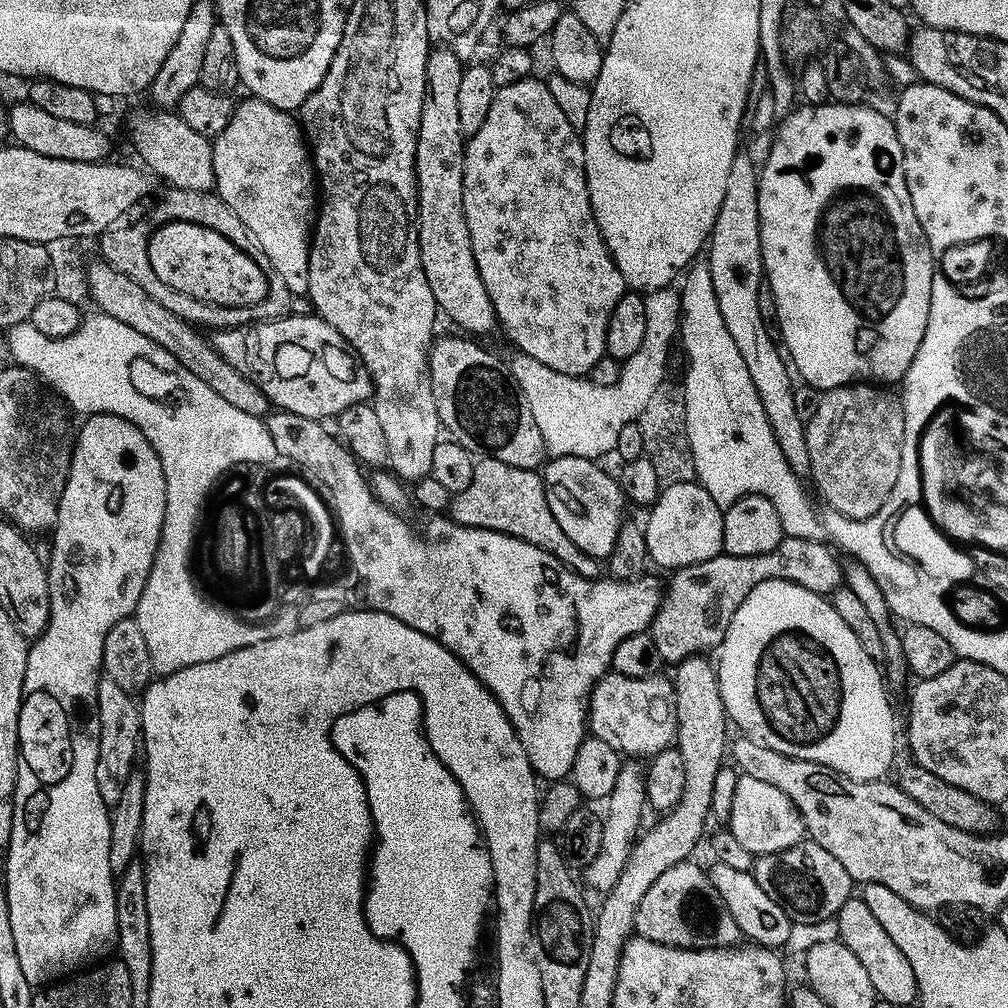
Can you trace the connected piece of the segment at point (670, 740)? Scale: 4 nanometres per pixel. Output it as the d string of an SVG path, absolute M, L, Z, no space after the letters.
M609 674L596 683L588 701L588 728L628 758L651 758L663 748L673 747L676 739L674 684L664 674L630 678Z

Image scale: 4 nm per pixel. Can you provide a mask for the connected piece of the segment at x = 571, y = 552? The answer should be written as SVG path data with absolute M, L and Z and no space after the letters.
M491 458L477 459L470 486L451 497L450 516L456 523L471 528L489 528L514 538L522 538L544 552L554 554L577 576L596 578L601 575L601 561L578 550L578 546L574 546L574 542L570 542L570 538L562 532L562 527L558 526L557 519L551 513L550 503L547 502L544 478L539 471L510 466Z

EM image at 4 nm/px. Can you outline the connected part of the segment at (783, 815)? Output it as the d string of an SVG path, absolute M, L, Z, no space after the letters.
M745 775L740 776L738 787L734 790L734 804L730 806L730 818L726 828L734 834L734 838L738 838L738 842L742 842L742 846L746 846L746 850L752 852L753 857L774 856L778 852L784 852L795 844L801 843L806 836L802 814L790 802L790 798L786 798L782 790L777 790L758 778Z

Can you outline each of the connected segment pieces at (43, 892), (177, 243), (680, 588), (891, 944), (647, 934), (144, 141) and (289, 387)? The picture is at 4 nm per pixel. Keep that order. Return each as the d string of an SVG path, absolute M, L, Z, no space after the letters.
M98 412L87 417L88 420L80 428L80 433L76 436L76 448L71 449L72 460L68 463L68 481L64 484L64 490L60 495L60 505L56 511L56 523L51 529L50 537L52 536L52 557L47 557L46 567L48 569L48 589L50 590L50 614L51 618L48 620L48 626L41 636L36 637L31 641L28 649L28 657L26 658L26 678L24 679L24 701L20 704L20 713L18 714L18 738L20 739L20 759L22 766L18 770L18 778L16 779L16 789L12 791L12 809L14 810L14 830L10 830L10 842L6 849L8 857L4 860L4 876L2 882L6 886L6 902L10 902L10 927L14 933L14 943L16 943L16 952L18 953L18 963L22 966L22 974L26 978L26 982L30 982L34 986L47 986L53 982L63 981L65 978L71 977L73 974L79 973L81 970L87 969L89 966L95 965L97 962L103 961L109 955L108 951L113 951L116 948L116 883L114 873L110 866L110 826L112 825L112 817L110 815L109 805L102 802L102 794L98 794L98 781L94 779L94 766L98 766L98 738L100 737L100 723L98 722L98 686L102 679L102 669L104 666L104 643L106 642L106 634L110 634L110 626L114 626L114 622L119 620L129 619L135 613L136 603L142 594L142 590L146 586L146 578L152 569L152 563L156 557L158 550L158 542L162 534L162 522L166 514L166 474L162 474L162 462L158 458L158 454L154 454L154 446L150 446L150 442L146 442L146 438L142 434L142 430L138 430L138 426L134 426L130 422L126 422L126 418L118 418L114 414L106 414L105 412Z
M170 221L157 227L149 238L149 260L155 279L165 289L182 294L190 294L190 298L198 298L207 304L223 308L255 309L268 294L268 278L262 274L261 261L248 255L234 242L227 240L215 230L206 226L195 225L194 222Z
M785 536L774 550L758 556L729 556L721 554L701 564L678 568L671 573L672 581L666 584L664 599L652 620L650 635L658 646L661 661L675 666L681 660L697 654L708 654L719 649L726 638L734 610L742 606L746 594L767 580L794 582L806 590L827 597L842 584L841 557L823 539Z
M863 898L848 899L837 910L834 917L835 924L835 935L852 951L854 958L862 962L866 975L870 977L870 986L874 986L879 999L890 1002L894 1006L917 1003L916 979L914 969L910 966L910 958L906 958L906 954L898 950L894 938L890 938L890 934L882 930L878 918L874 918L874 913L870 911L870 906L866 906Z
M691 859L676 864L638 902L635 935L675 948L735 948L741 943L740 927L726 910L722 894L714 890L711 875Z
M151 110L136 112L128 120L128 132L132 135L132 144L138 155L144 159L143 167L153 177L161 176L166 185L173 189L209 191L215 185L214 144L211 139L191 126L186 126L182 118L172 110Z
M289 314L280 320L261 319L239 328L222 328L211 337L211 342L217 354L226 358L230 366L237 368L246 379L254 382L254 386L258 386L258 390L262 390L262 394L266 394L273 409L324 422L327 421L327 416L339 417L342 410L373 399L372 378L356 353L349 348L342 334L334 330L334 326L315 314Z

